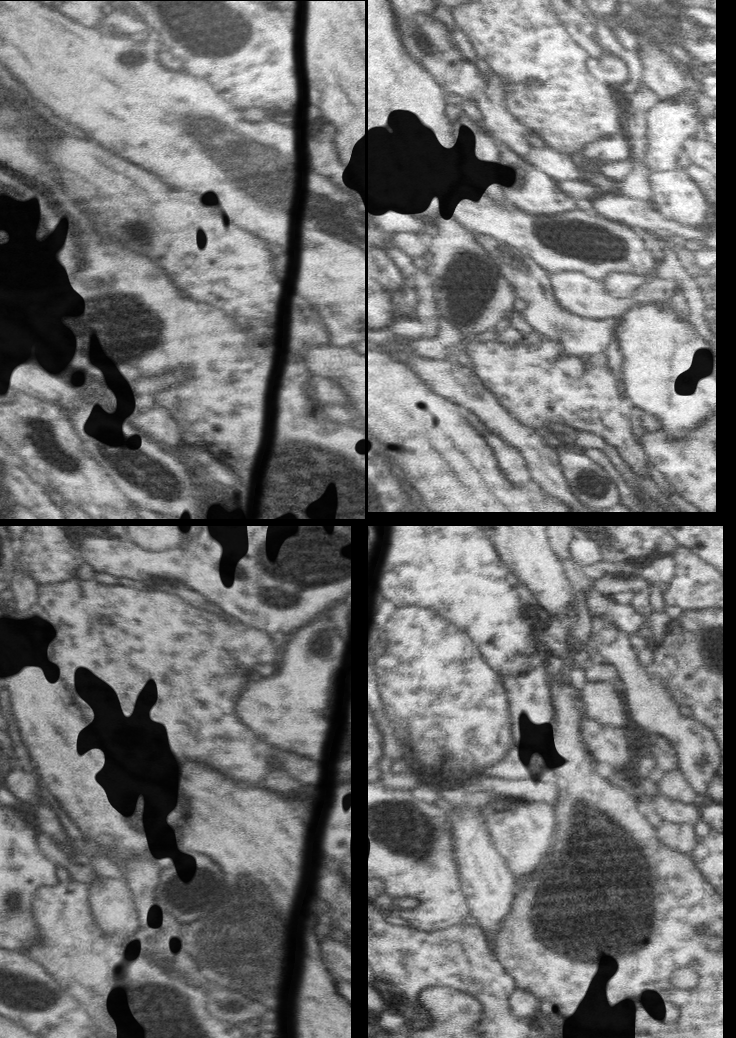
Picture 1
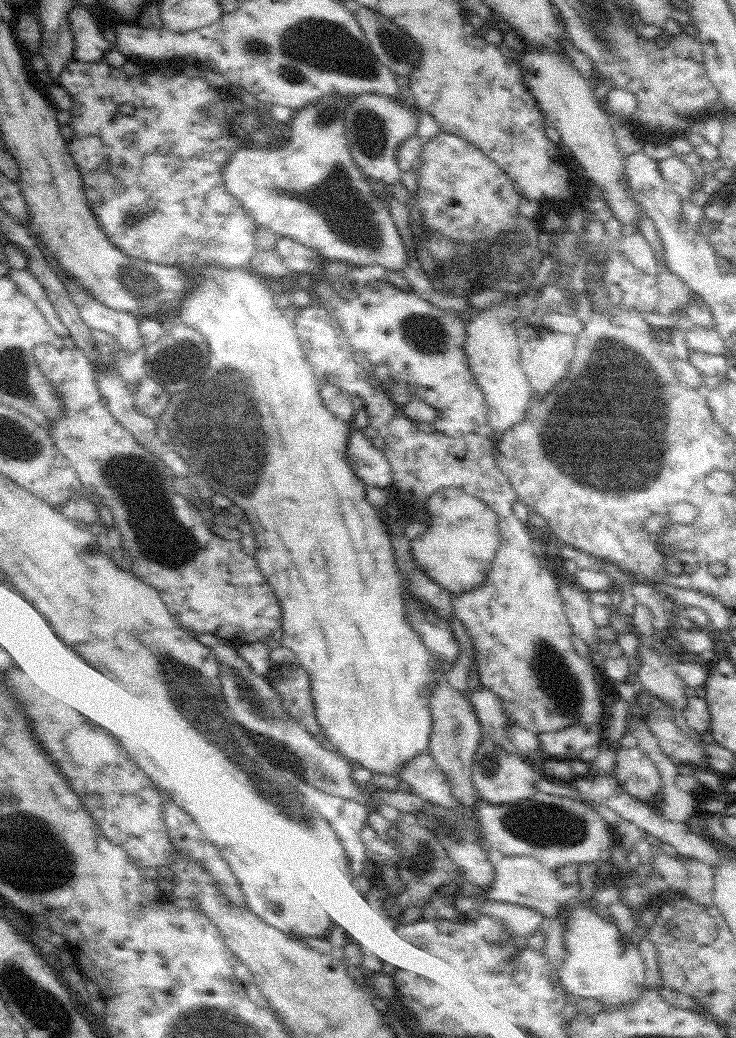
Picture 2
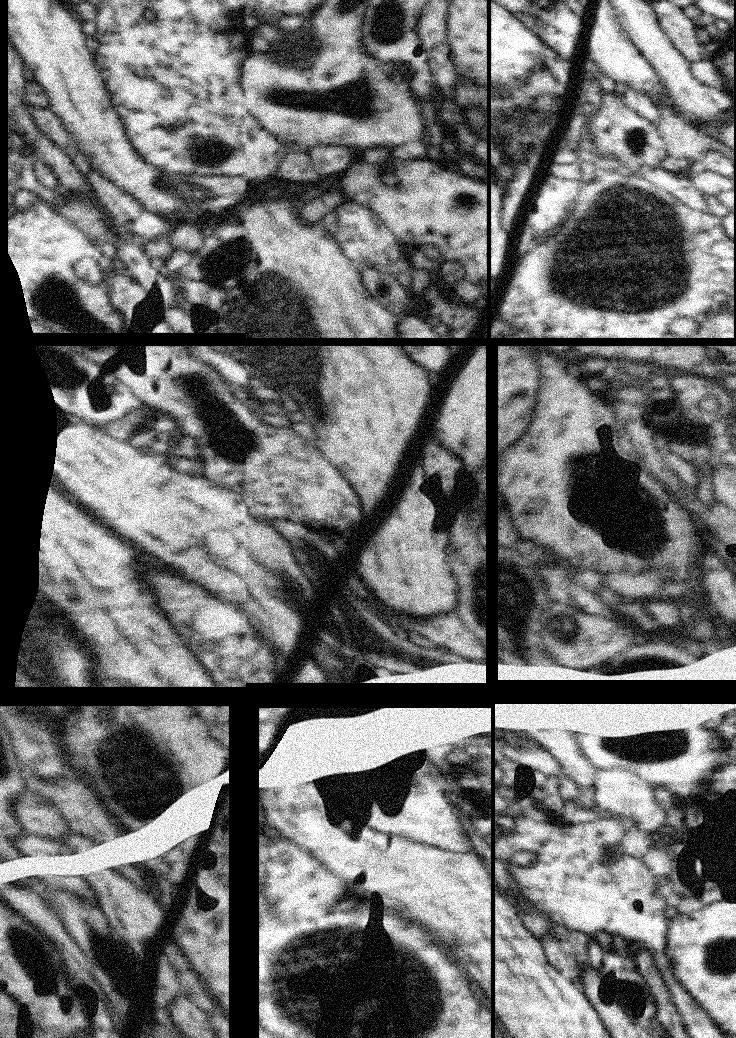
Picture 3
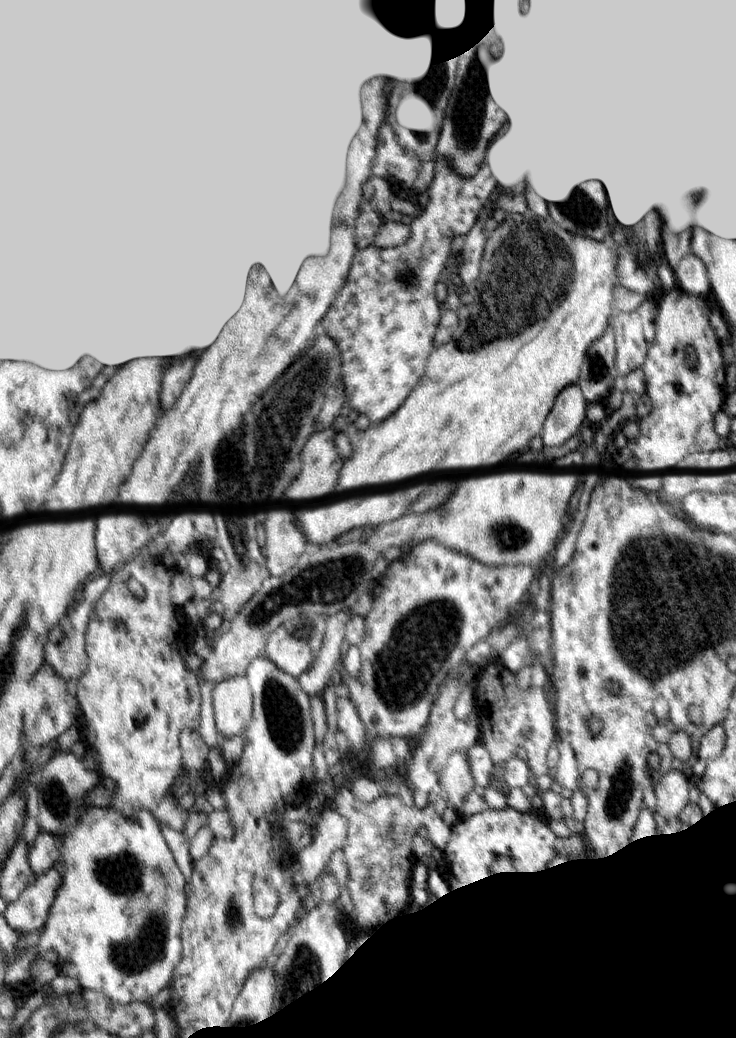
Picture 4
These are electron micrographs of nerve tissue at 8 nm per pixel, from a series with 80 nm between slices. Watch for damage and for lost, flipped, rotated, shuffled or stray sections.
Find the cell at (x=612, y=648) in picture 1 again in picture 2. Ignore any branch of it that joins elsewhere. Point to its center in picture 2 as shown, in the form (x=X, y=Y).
(x=690, y=256)

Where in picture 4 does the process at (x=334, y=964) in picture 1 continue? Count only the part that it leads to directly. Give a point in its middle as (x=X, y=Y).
(x=570, y=412)

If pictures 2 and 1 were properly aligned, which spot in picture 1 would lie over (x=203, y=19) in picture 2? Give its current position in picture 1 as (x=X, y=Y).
(x=169, y=534)

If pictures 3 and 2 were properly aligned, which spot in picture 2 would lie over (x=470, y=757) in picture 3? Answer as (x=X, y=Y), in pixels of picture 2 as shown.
(x=387, y=824)

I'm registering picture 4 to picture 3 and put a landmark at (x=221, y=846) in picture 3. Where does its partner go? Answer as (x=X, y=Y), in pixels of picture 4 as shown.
(x=48, y=405)

